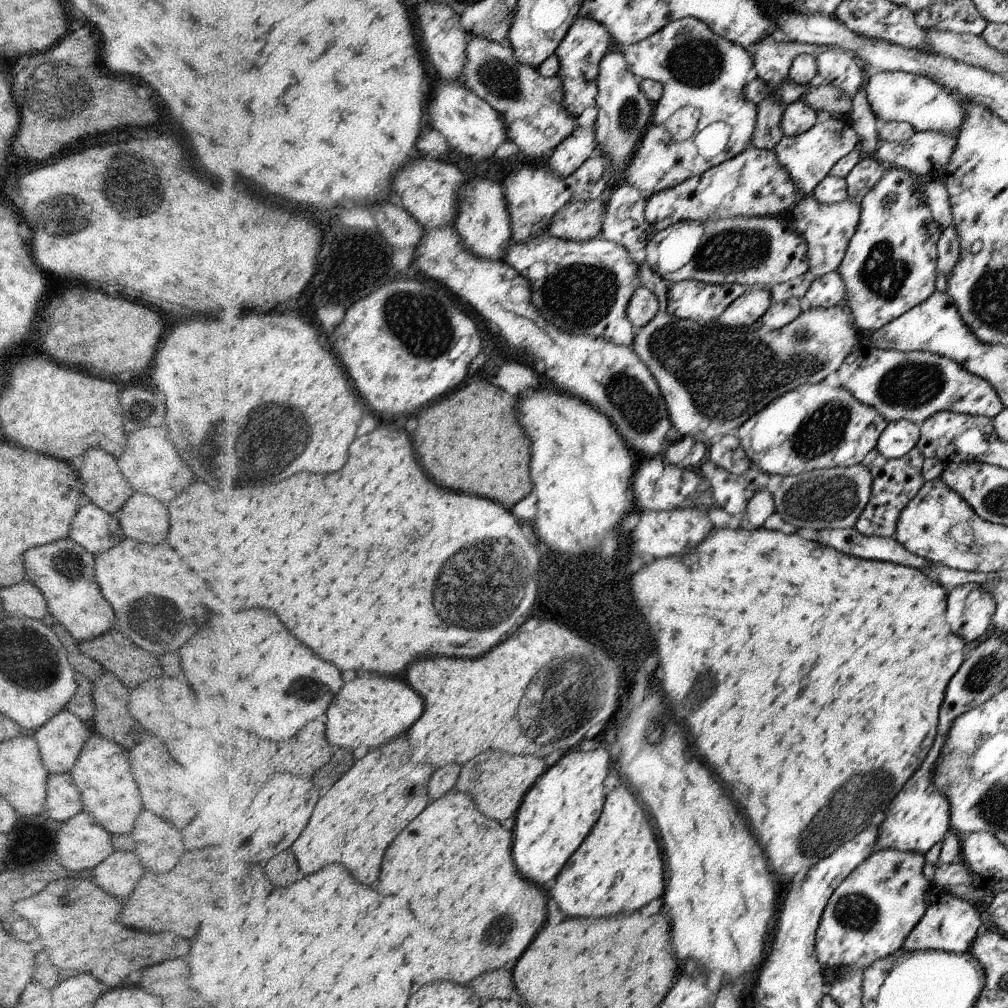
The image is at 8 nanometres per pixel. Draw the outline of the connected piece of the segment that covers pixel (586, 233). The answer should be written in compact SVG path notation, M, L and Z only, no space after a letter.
M573 201L556 212L547 231L562 240L588 242L602 232L606 216L607 208L602 201Z

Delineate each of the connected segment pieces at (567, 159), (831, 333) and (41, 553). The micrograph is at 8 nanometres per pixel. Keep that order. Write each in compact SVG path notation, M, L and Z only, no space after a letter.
M596 124L590 127L576 128L568 139L558 144L549 155L548 170L552 170L558 178L566 178L574 174L586 159L597 152Z
M646 262L640 265L640 283L656 295L657 312L636 334L633 349L651 369L652 376L658 382L667 401L672 426L679 433L680 440L690 437L696 443L706 444L712 443L716 437L735 433L772 400L803 384L818 384L831 372L837 372L863 337L862 332L850 323L850 312L842 306L810 308L778 330L766 329L760 325L744 328L723 326L717 324L716 318L703 325L691 320L680 320L666 310L666 294L670 284L658 276Z
M67 537L44 546L29 548L24 553L23 565L26 580L40 589L46 599L49 614L68 629L76 642L94 640L116 626L115 610L106 602L96 582L95 555L77 542Z

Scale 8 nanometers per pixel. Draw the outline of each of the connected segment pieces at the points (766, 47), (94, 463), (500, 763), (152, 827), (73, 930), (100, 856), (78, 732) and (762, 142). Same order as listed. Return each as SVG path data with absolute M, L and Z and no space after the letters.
M771 35L765 36L756 45L754 67L758 77L769 84L769 89L780 85L789 77L791 65L800 54L822 53L826 47L798 42L776 42Z
M100 447L89 448L83 454L82 465L77 473L77 482L83 489L85 500L91 501L111 515L115 515L135 493L121 473L117 458Z
M492 748L481 752L463 767L457 789L460 792L470 793L475 805L484 816L504 823L507 819L514 818L515 812L522 804L523 796L538 780L538 776L544 774L547 769L542 754L511 755Z
M141 812L130 834L136 845L135 853L147 873L166 874L186 851L183 831L154 812Z
M63 878L52 881L42 892L27 899L18 900L13 906L13 932L21 941L28 941L34 953L45 950L49 962L58 970L60 981L82 973L93 974L98 982L107 984L111 989L128 983L128 976L136 970L162 964L167 960L184 958L190 952L191 942L175 932L151 933L126 928L119 923L123 901L106 894L100 886L87 879Z
M84 810L63 823L56 840L58 850L55 857L62 868L70 872L96 868L114 852L111 834Z
M67 708L52 716L44 726L31 733L38 743L41 759L50 775L70 773L84 744L91 737L90 730L83 720L73 715Z
M767 99L758 105L759 117L755 135L752 136L752 145L771 151L778 146L778 142L784 138L780 124L786 107L779 102L779 99Z

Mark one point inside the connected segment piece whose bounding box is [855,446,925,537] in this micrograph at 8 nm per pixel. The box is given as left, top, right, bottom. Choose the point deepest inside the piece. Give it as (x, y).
(896, 481)

